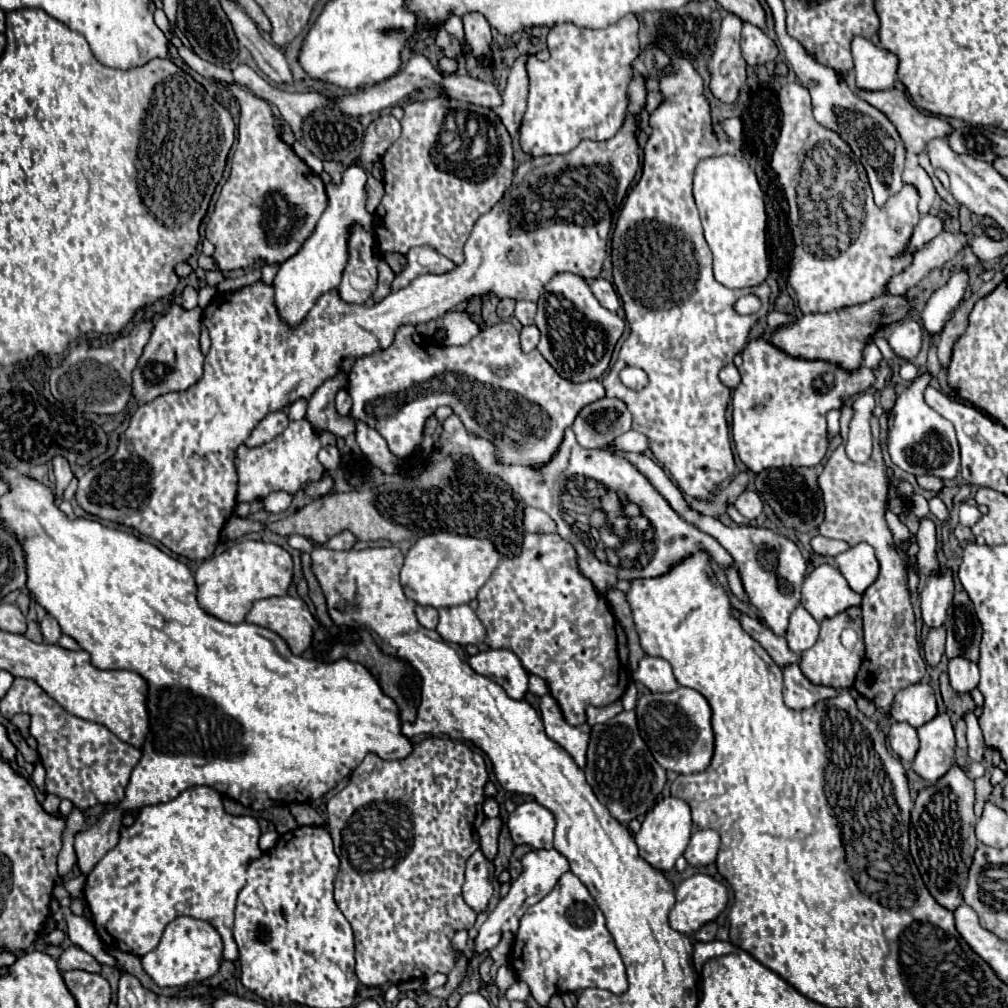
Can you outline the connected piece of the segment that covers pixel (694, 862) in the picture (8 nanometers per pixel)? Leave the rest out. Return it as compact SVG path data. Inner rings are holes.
M696 830L684 852L684 858L694 868L708 866L716 860L718 846L720 846L720 836L716 830Z

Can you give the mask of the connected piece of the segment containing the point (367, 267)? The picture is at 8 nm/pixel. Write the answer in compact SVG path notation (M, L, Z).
M352 224L348 234L348 262L338 286L340 298L344 302L364 304L376 290L376 266L380 258L374 250L374 236L360 224Z

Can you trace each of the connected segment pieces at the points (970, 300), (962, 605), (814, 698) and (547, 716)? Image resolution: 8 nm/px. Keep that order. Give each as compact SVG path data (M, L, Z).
M996 272L996 276L994 276L990 282L984 282L976 292L972 292L972 294L958 306L958 310L952 314L952 318L946 322L946 328L942 330L942 336L940 336L938 344L936 344L936 348L938 348L938 360L940 360L940 364L942 364L944 368L950 364L952 346L956 344L956 340L958 340L958 338L966 332L966 328L968 328L968 314L970 314L972 306L974 306L980 298L984 298L986 294L990 294L1002 280L1004 280L1004 274L1002 274L1002 272Z
M954 592L950 612L946 616L946 656L962 656L978 662L982 626L974 616L974 604L966 592Z
M788 664L782 668L784 672L784 704L792 710L804 710L814 706L820 700L834 698L838 690L810 684L810 680L800 672L798 664Z
M546 694L540 700L540 714L544 720L546 734L550 740L554 740L558 746L562 746L574 762L584 768L586 766L586 748L588 748L588 738L590 738L590 726L580 724L580 726L570 726L566 724L556 700Z

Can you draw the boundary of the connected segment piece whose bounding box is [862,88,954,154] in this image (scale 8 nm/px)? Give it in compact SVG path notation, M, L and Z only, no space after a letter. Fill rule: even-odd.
M894 88L886 92L864 92L862 100L888 116L910 154L924 152L930 140L948 138L954 130L948 122L916 110L904 92Z

